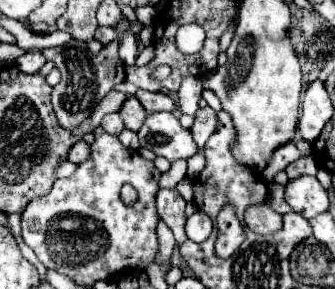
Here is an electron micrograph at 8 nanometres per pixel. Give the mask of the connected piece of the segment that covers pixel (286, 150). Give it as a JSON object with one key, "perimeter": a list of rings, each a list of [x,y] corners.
{"perimeter":[[[295,142],[281,144],[281,148],[277,148],[277,150],[275,150],[275,154],[271,156],[271,160],[267,162],[267,166],[265,166],[265,170],[263,170],[265,180],[269,182],[277,172],[285,170],[285,166],[287,166],[289,162],[297,160],[297,158],[301,158],[301,154],[299,154],[299,150],[295,148]]]}

